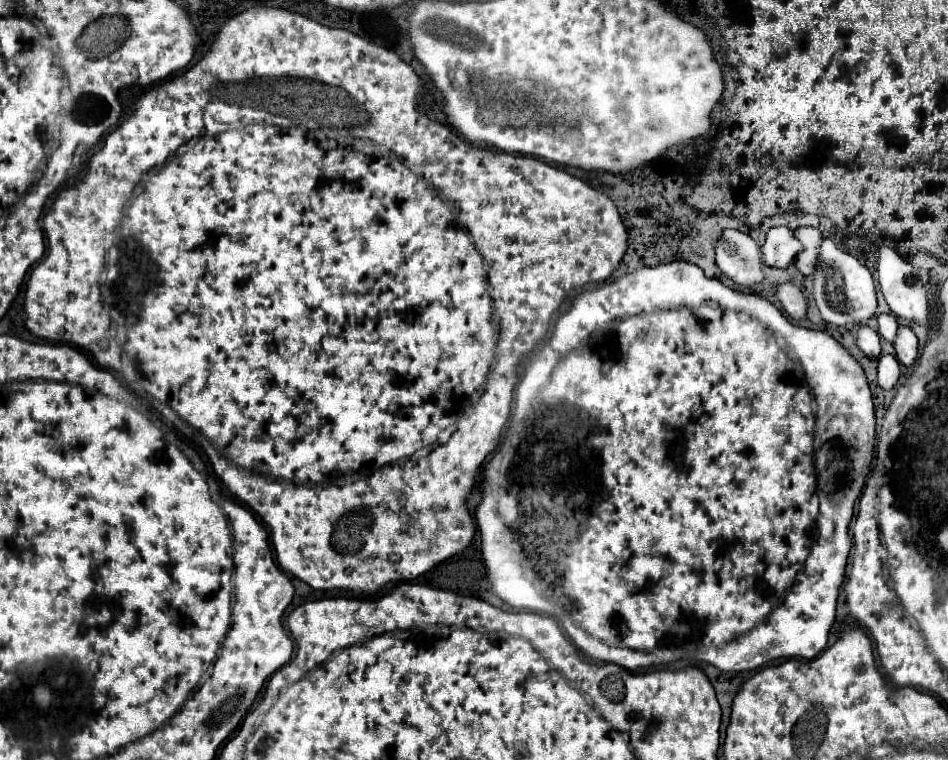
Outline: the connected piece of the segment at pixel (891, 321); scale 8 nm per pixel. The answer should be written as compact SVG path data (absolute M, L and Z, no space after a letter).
M879 314L873 324L875 324L877 332L879 332L887 342L893 342L893 340L895 340L895 334L897 334L897 330L899 330L899 324L897 324L897 320L895 320L891 314Z

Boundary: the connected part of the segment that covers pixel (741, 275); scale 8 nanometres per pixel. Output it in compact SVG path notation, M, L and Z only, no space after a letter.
M723 230L717 248L717 266L737 286L753 288L763 282L763 252L761 246L739 230Z

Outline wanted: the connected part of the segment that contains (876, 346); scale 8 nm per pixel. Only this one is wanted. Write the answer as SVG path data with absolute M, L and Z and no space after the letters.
M861 326L859 328L859 332L857 332L857 346L871 360L877 360L881 356L881 338L871 326Z

